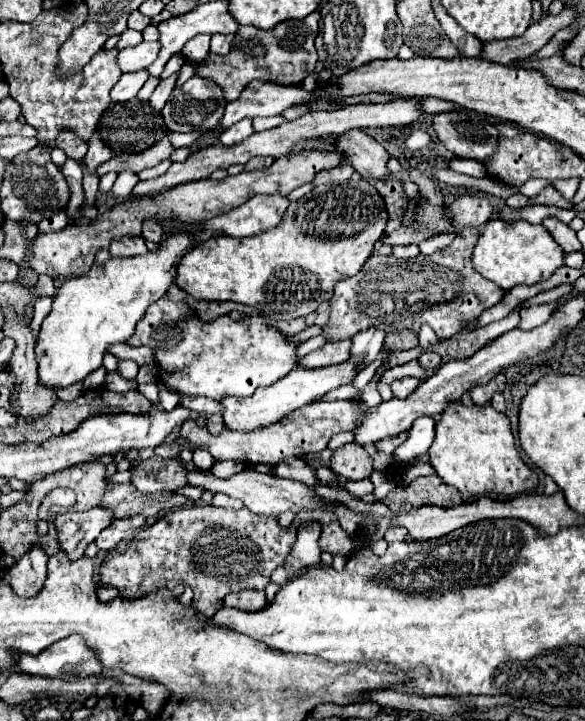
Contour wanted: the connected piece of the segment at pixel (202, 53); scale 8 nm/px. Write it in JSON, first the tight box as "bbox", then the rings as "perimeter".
{"bbox":[182,34,210,60],"perimeter":[[[198,34],[192,40],[188,40],[182,48],[182,56],[190,60],[202,60],[210,52],[210,36],[208,34]]]}

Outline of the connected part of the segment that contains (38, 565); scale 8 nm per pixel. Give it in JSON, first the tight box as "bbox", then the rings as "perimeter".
{"bbox":[8,546,48,596],"perimeter":[[[32,546],[20,560],[8,570],[10,586],[20,596],[36,596],[46,580],[48,556],[40,546]]]}

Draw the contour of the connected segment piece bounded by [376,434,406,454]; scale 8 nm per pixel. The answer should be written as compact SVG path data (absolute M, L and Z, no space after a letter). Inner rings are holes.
M406 434L394 436L394 440L382 440L382 444L378 444L376 448L378 448L380 452L384 452L384 454L394 454L394 450L396 450L404 440L406 440Z

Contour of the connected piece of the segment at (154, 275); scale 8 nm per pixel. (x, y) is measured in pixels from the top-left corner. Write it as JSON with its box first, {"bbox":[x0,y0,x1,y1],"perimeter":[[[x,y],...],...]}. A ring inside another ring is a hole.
{"bbox":[36,234,194,388],"perimeter":[[[174,234],[168,240],[164,240],[164,244],[160,244],[158,252],[148,252],[144,256],[132,256],[132,258],[110,258],[104,266],[94,264],[88,274],[66,280],[58,288],[52,312],[44,318],[42,328],[38,332],[38,342],[36,342],[38,382],[48,388],[66,388],[74,382],[84,380],[94,370],[98,370],[102,366],[108,348],[116,342],[126,342],[134,334],[134,326],[138,324],[138,320],[142,320],[146,310],[166,294],[168,286],[174,280],[174,262],[178,256],[186,252],[186,248],[192,242],[194,238],[188,234]]]}

